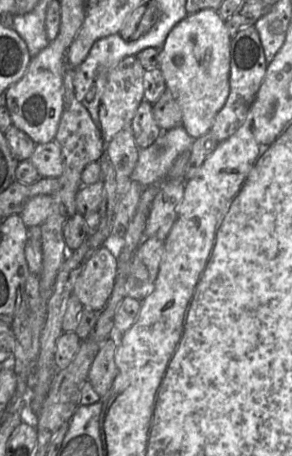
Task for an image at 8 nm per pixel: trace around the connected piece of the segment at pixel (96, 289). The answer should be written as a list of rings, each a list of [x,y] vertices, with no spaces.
[[[102,246],[85,264],[72,294],[78,298],[84,309],[101,312],[112,295],[117,275],[117,258]]]

